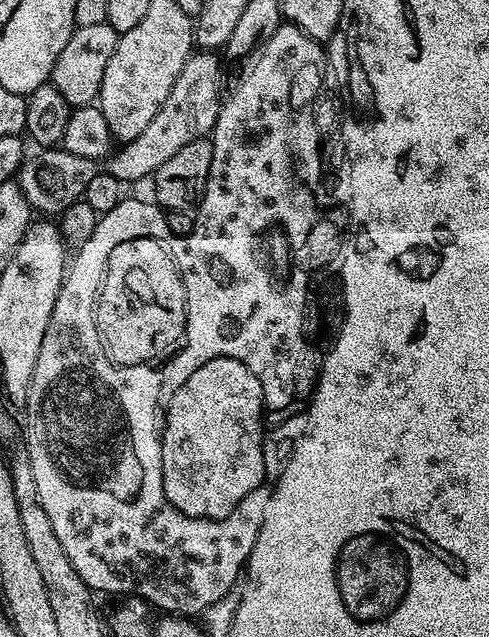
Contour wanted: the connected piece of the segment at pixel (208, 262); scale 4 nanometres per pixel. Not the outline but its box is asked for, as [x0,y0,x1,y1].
[25,22,325,617]

